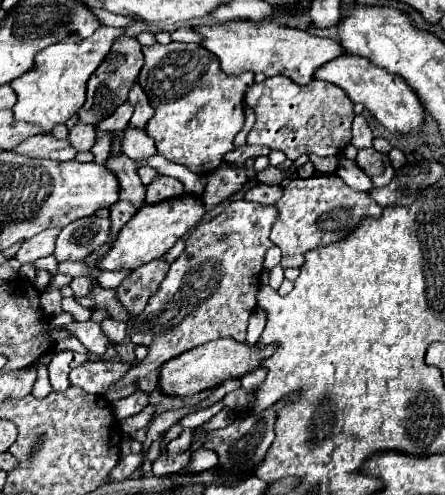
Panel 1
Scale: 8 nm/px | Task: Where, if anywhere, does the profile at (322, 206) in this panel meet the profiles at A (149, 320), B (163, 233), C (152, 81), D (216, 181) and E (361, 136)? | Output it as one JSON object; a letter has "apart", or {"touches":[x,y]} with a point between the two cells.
{"A":{"touches":[271,225]},"B":"apart","C":"apart","D":"apart","E":"apart"}

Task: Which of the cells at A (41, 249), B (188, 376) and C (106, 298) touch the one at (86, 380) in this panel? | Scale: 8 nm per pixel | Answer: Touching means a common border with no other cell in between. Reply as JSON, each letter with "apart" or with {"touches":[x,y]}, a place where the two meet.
{"A":"apart","B":"apart","C":"apart"}

